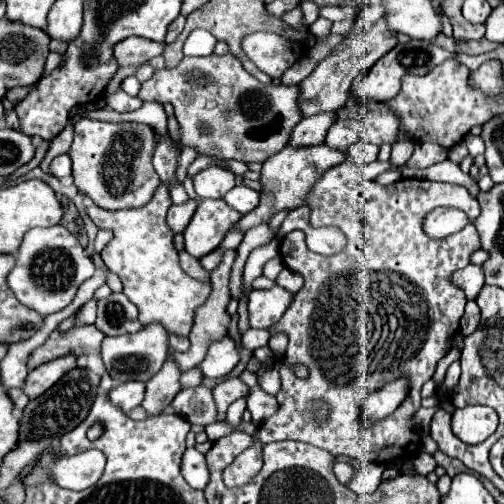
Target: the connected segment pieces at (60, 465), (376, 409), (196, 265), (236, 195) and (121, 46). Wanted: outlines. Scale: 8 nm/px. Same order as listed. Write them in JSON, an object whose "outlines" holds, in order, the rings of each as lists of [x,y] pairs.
{"outlines":[[[[90,449],[74,456],[45,452],[37,460],[33,470],[27,476],[23,476],[21,482],[25,488],[31,488],[43,482],[53,482],[61,488],[83,490],[93,486],[101,478],[105,464],[105,455],[97,449]]],[[[399,378],[391,382],[389,386],[383,386],[377,392],[371,392],[363,406],[363,422],[369,426],[373,420],[379,420],[387,414],[391,414],[405,398],[407,394],[407,380]]],[[[179,252],[179,258],[181,258],[181,268],[189,274],[189,276],[193,276],[193,278],[197,278],[197,280],[209,280],[209,272],[201,266],[201,262],[197,260],[197,258],[193,258],[193,256],[189,256],[189,252]]],[[[237,184],[233,190],[229,190],[223,198],[231,208],[235,208],[239,214],[251,212],[259,204],[259,192],[251,190],[243,184]]],[[[131,36],[113,46],[113,58],[117,60],[119,66],[139,66],[139,64],[149,62],[153,56],[161,54],[163,46],[165,44],[161,42]]]]}

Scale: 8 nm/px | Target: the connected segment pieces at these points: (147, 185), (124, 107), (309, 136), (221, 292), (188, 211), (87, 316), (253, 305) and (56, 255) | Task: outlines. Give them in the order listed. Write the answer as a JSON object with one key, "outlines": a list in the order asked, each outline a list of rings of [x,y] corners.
{"outlines":[[[[81,116],[75,122],[75,140],[69,150],[77,190],[107,210],[139,208],[147,204],[161,184],[151,164],[153,146],[155,134],[147,124],[109,124]]],[[[117,90],[115,94],[111,94],[111,96],[107,98],[107,106],[113,108],[113,110],[117,110],[117,112],[131,112],[131,110],[141,108],[141,104],[143,104],[141,98],[129,96],[129,94],[125,94],[123,90]]],[[[325,112],[325,114],[317,114],[311,118],[303,118],[291,132],[291,138],[287,142],[287,146],[291,148],[309,148],[309,146],[317,146],[325,140],[325,134],[329,130],[329,126],[335,120],[335,112]]],[[[235,250],[225,252],[221,264],[211,272],[211,286],[213,286],[213,290],[211,290],[209,300],[207,300],[203,306],[199,306],[197,312],[195,312],[195,324],[193,324],[193,330],[191,330],[191,334],[189,334],[189,338],[191,338],[191,348],[189,348],[187,352],[183,352],[183,354],[175,354],[175,360],[177,360],[177,364],[181,366],[181,370],[189,370],[189,368],[197,366],[197,364],[205,358],[205,352],[207,352],[209,344],[213,344],[213,340],[221,340],[223,336],[227,336],[227,328],[229,328],[229,322],[231,322],[231,316],[229,316],[229,312],[227,312],[227,304],[229,304],[229,300],[231,300],[229,278],[231,278],[231,266],[233,266],[233,262],[235,262],[235,256],[237,256]]],[[[187,200],[185,204],[173,204],[167,214],[167,224],[171,226],[171,230],[183,232],[187,228],[191,216],[195,214],[195,208],[197,208],[197,200]]],[[[91,298],[77,314],[65,318],[65,320],[57,326],[57,330],[59,330],[59,332],[67,332],[69,328],[75,328],[75,326],[93,324],[93,322],[95,322],[95,310],[97,310],[97,302],[95,302],[95,298]]],[[[285,288],[271,290],[253,290],[249,294],[249,322],[251,328],[271,328],[287,310],[293,294]]],[[[57,224],[51,228],[33,228],[25,234],[21,248],[15,254],[15,268],[11,270],[7,284],[21,304],[47,316],[69,306],[81,282],[91,278],[93,272],[95,266],[79,240],[67,228]]]]}

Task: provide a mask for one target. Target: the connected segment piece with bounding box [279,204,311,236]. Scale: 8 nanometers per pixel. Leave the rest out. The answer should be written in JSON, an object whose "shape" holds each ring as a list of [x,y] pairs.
{"shape":[[[305,204],[305,206],[299,206],[297,210],[291,210],[289,214],[287,214],[287,218],[283,220],[283,224],[281,224],[281,228],[279,228],[279,236],[285,236],[285,234],[289,234],[291,230],[295,230],[295,228],[301,228],[301,230],[307,230],[309,228],[309,212],[311,212],[311,208]]]}

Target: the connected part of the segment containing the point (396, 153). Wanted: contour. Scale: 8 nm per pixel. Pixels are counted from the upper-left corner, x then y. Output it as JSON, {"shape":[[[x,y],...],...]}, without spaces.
{"shape":[[[409,139],[404,141],[397,141],[391,147],[390,161],[396,166],[402,166],[412,156],[413,151],[413,141]]]}

